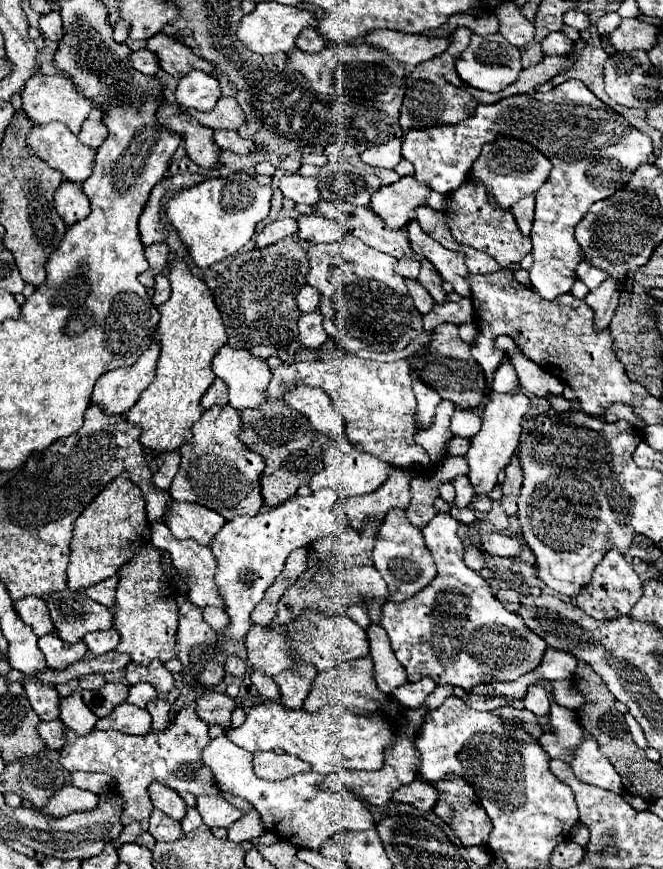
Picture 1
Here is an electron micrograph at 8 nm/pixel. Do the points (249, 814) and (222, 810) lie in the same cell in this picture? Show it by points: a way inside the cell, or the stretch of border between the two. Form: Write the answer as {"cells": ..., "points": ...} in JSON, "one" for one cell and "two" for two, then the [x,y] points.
{"cells":"two","points":[[226,795],[227,800],[243,812],[243,817],[240,817],[230,829]]}

